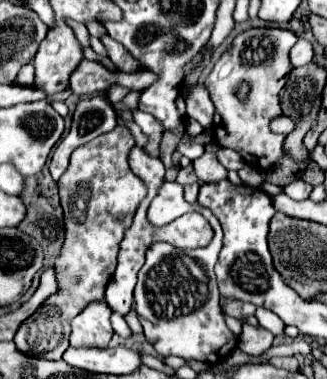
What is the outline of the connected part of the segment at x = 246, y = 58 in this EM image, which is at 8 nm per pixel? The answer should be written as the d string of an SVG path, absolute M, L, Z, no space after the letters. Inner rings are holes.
M255 27L247 29L233 39L233 43L225 49L219 61L213 65L211 73L205 79L205 87L215 103L215 121L213 121L213 137L221 147L231 147L239 155L245 157L247 165L255 159L255 169L267 171L283 157L285 135L273 133L269 123L279 117L279 91L283 89L289 71L293 69L289 61L289 49L297 43L295 31L279 29L279 27ZM239 81L249 81L253 91L247 103L235 97L235 89Z

